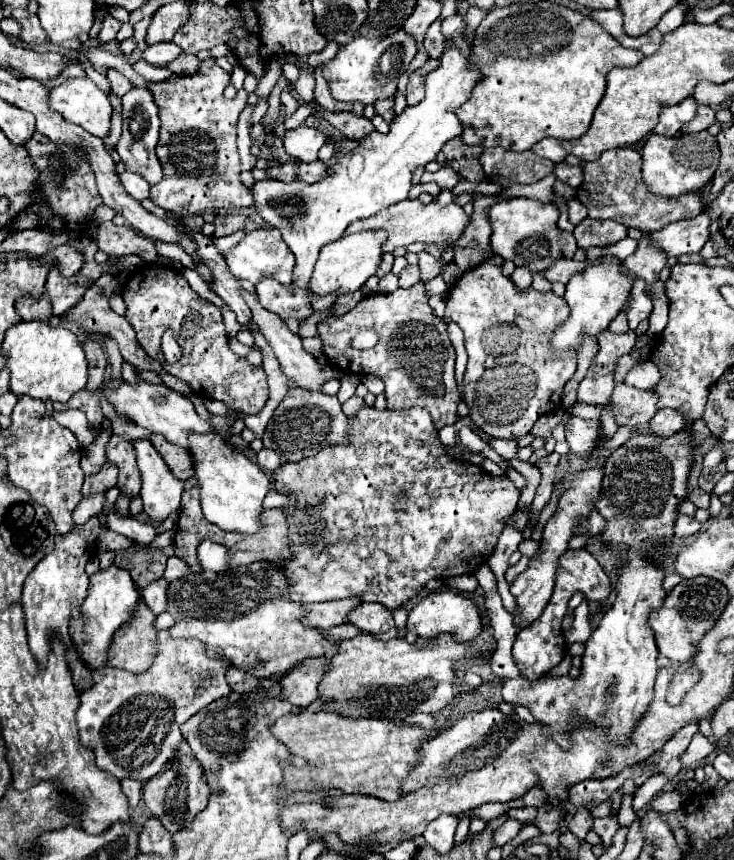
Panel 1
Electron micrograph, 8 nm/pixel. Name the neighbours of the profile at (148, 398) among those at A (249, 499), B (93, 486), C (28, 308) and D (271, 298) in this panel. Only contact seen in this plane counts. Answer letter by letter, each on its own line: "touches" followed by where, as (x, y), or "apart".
A: touches (197, 433)
B: apart
C: apart
D: apart

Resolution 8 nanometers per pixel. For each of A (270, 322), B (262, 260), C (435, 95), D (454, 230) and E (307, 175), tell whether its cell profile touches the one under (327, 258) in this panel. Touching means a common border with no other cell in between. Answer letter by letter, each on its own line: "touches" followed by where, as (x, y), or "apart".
A: apart
B: apart
C: touches (317, 258)
D: touches (371, 229)
E: apart

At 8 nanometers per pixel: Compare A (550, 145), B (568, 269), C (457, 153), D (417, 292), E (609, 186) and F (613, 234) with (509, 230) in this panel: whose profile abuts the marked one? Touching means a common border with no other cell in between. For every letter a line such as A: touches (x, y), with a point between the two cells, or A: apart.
A: apart
B: touches (555, 261)
C: apart
D: apart
E: apart
F: touches (575, 240)

